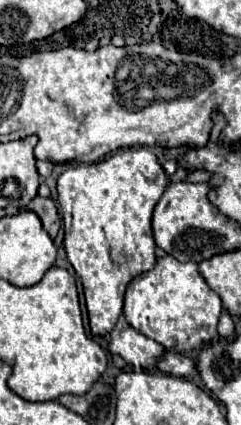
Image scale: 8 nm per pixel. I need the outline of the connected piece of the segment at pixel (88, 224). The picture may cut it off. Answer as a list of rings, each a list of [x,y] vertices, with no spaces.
[[[147,147],[121,149],[109,159],[103,159],[91,165],[69,167],[57,179],[59,211],[61,211],[63,227],[65,227],[65,251],[75,273],[81,277],[87,313],[89,313],[89,325],[93,335],[105,335],[115,327],[123,311],[123,295],[125,295],[127,283],[155,265],[155,241],[151,231],[151,215],[167,183],[169,181],[163,167],[159,165],[157,157]]]

